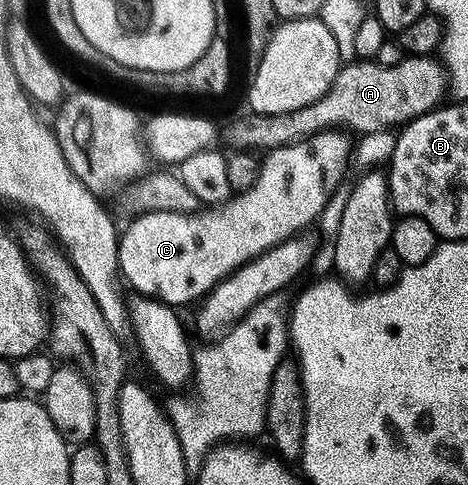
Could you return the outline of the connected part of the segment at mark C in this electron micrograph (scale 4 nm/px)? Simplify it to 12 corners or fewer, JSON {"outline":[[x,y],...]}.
{"outline":[[327,129],[268,150],[253,186],[145,211],[117,267],[136,294],[200,302],[318,220],[355,149]]}

